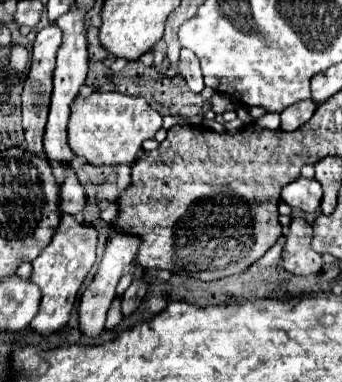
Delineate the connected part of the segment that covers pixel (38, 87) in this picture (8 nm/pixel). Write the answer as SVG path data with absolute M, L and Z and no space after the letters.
M45 26L41 32L37 32L37 38L33 42L33 60L31 70L25 80L23 88L23 130L27 140L27 150L31 154L43 156L43 132L47 124L47 112L49 112L49 100L53 92L53 70L55 70L55 54L61 44L61 30L55 26Z

